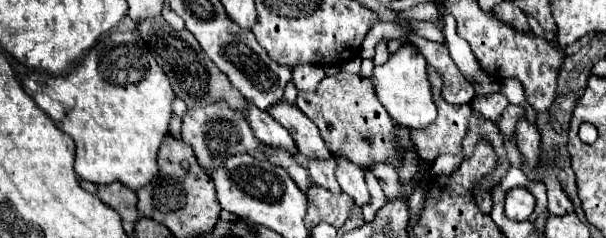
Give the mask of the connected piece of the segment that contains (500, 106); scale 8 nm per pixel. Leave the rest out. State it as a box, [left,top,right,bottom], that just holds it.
[474,92,508,122]

